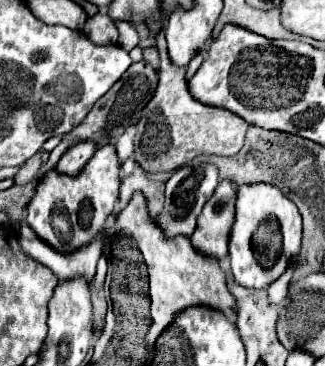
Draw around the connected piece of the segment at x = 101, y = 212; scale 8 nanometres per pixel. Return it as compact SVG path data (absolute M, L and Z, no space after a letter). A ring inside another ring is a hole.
M112 144L100 146L92 160L80 170L78 176L64 176L62 172L48 172L40 184L36 184L36 196L32 196L32 204L26 208L26 222L28 226L50 246L72 252L84 244L88 244L104 226L108 214L114 210L114 202L118 198L120 188L120 162L116 148ZM80 202L82 202L82 222L80 222ZM54 214L64 214L68 220L68 226L52 226Z

